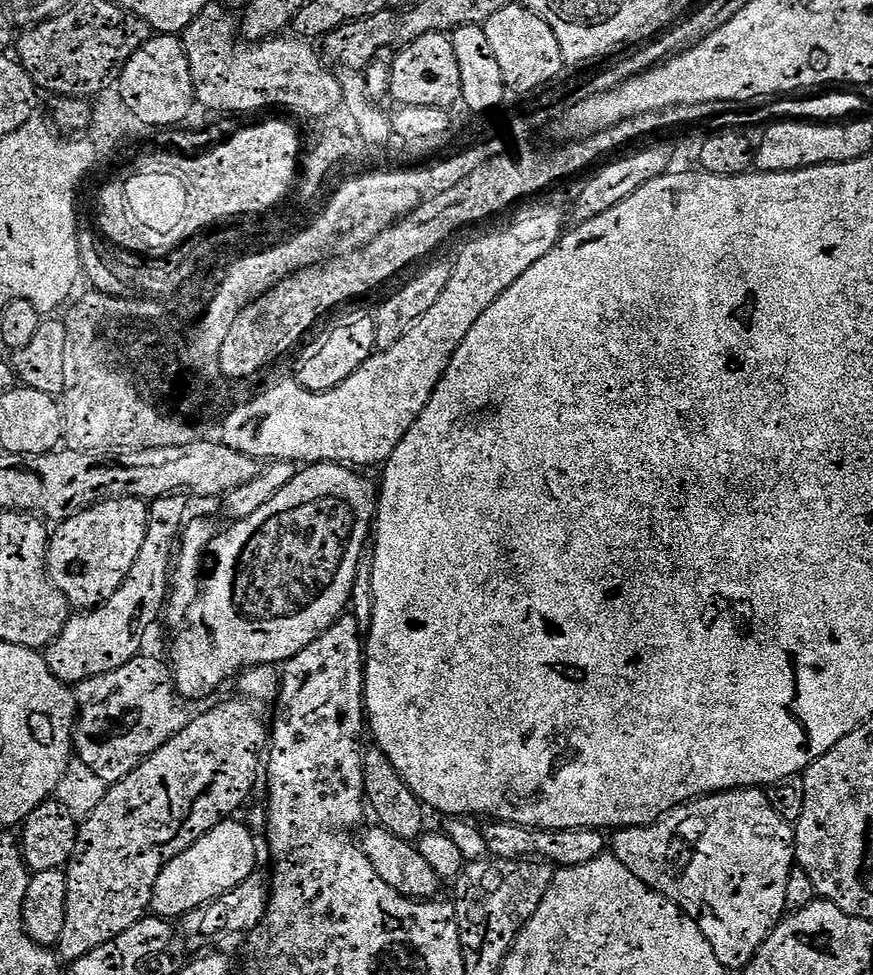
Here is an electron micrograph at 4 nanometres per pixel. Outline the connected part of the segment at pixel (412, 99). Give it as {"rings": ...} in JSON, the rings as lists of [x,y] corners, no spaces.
{"rings":[[[428,32],[419,36],[411,44],[401,47],[395,53],[396,62],[391,63],[391,95],[400,99],[401,105],[410,107],[451,106],[458,100],[461,91],[462,74],[459,70],[458,54],[451,39],[442,32]]]}

